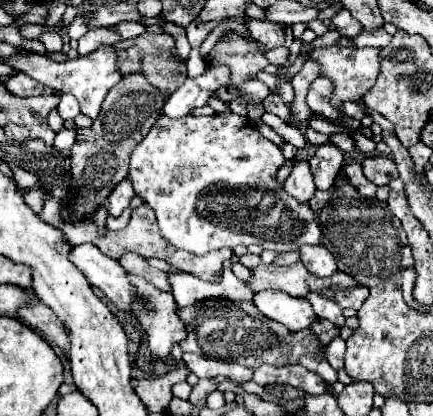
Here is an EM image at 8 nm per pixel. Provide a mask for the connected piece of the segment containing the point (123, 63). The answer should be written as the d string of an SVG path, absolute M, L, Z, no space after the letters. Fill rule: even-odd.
M144 32L142 36L114 44L114 48L118 52L122 74L130 74L130 70L142 70L150 78L150 84L162 88L162 92L166 96L170 96L186 80L186 64L180 64L178 54L176 54L176 46L174 46L174 38L170 34Z

